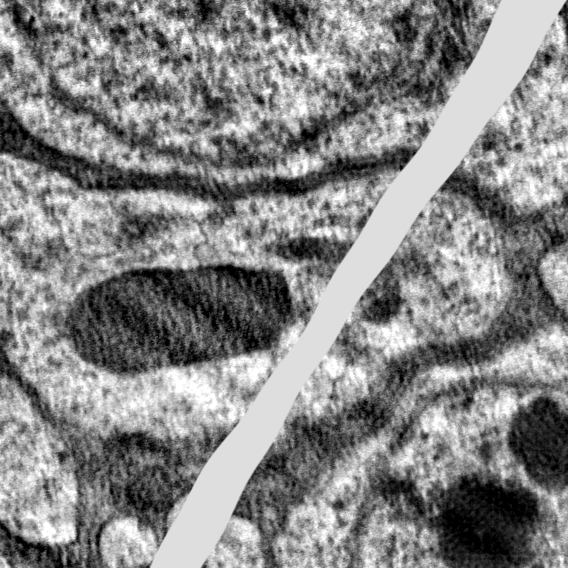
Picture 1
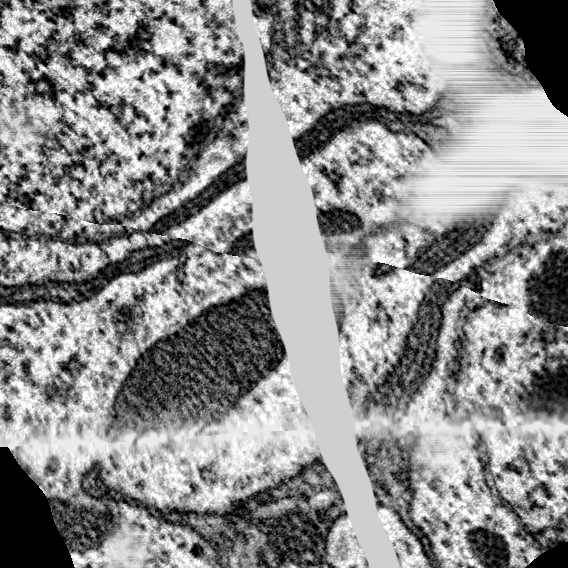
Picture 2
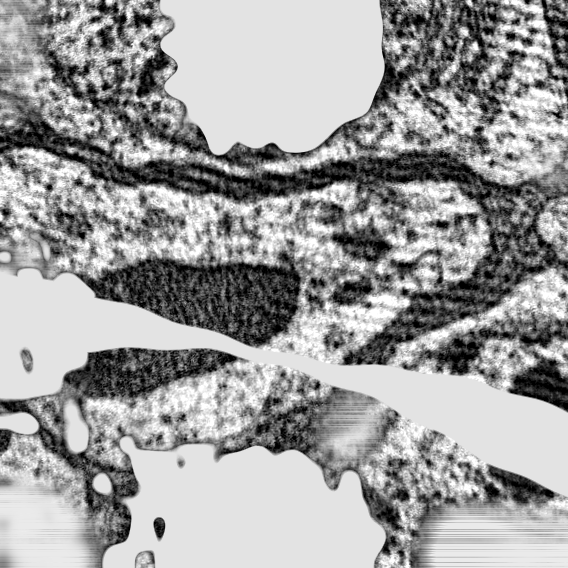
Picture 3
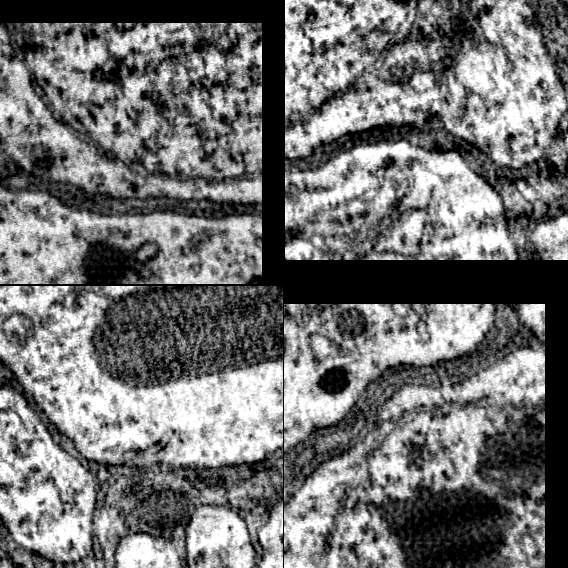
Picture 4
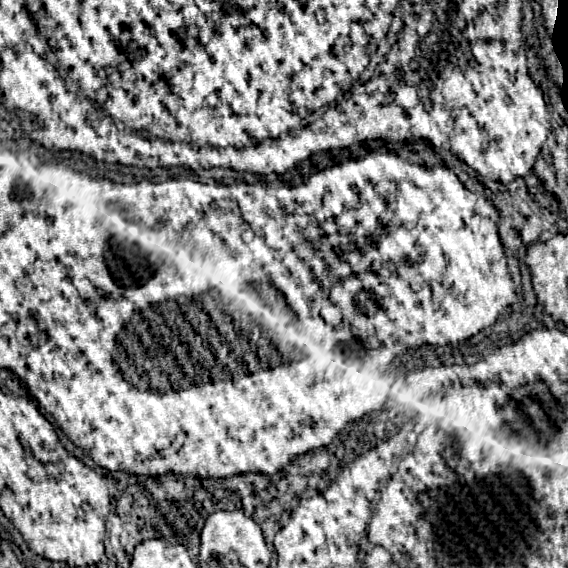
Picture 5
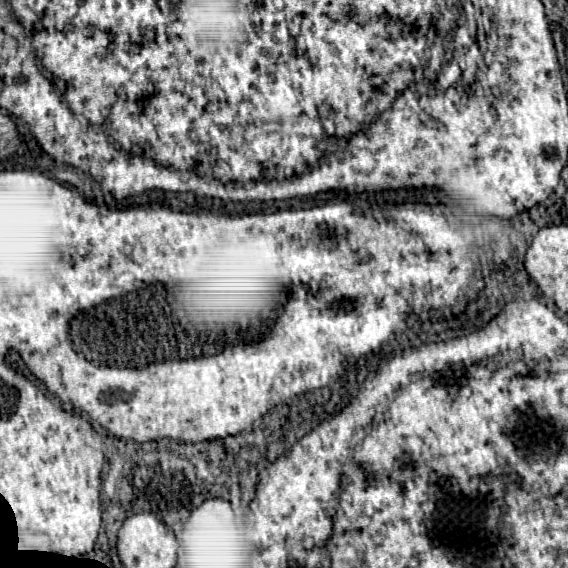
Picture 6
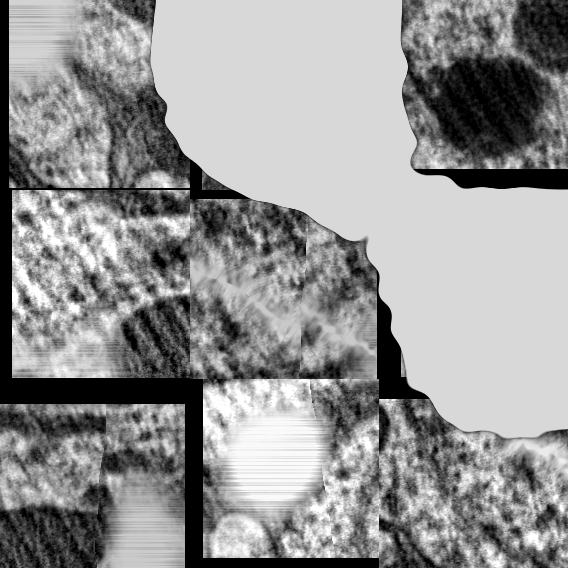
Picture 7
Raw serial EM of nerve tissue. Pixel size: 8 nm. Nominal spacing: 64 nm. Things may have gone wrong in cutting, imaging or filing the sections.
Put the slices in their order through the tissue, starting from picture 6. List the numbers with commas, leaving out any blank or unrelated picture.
6, 3, 2, 1, 7, 4, 5

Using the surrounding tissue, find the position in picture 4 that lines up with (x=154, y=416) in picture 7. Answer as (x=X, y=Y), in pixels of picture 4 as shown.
(x=342, y=186)

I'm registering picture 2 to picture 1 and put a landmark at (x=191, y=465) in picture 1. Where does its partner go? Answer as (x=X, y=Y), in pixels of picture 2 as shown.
(x=321, y=496)

